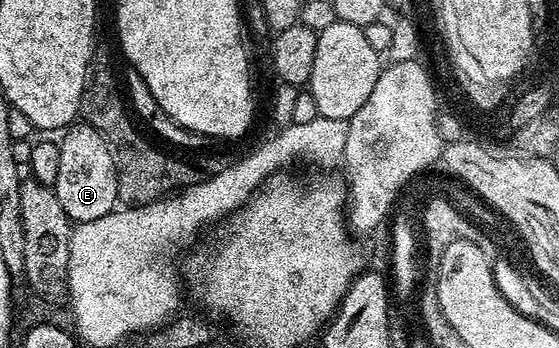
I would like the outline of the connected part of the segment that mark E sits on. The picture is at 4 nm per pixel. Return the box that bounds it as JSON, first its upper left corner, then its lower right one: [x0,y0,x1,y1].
[55,123,118,223]

